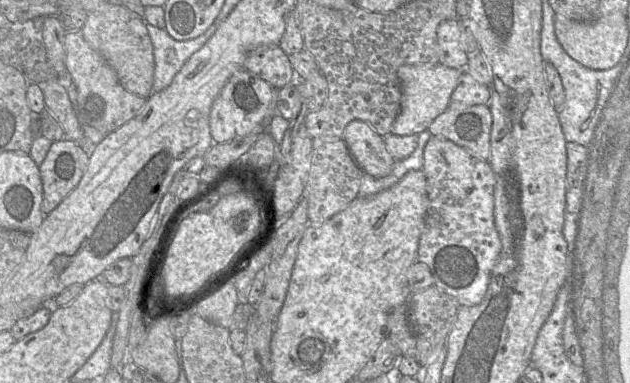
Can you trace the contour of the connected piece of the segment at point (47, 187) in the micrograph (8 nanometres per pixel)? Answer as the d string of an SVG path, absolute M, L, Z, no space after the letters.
M63 138L52 142L43 162L39 165L43 198L41 210L49 214L77 186L88 162L90 150Z

